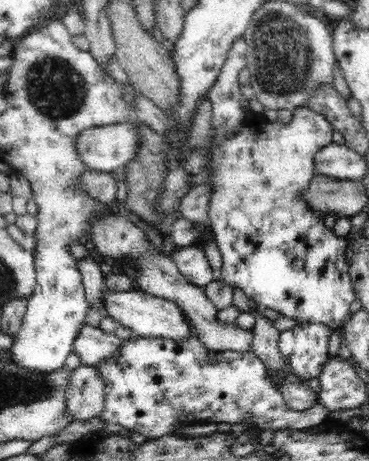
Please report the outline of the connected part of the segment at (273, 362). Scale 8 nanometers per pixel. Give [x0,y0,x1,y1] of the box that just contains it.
[250,312,290,371]

